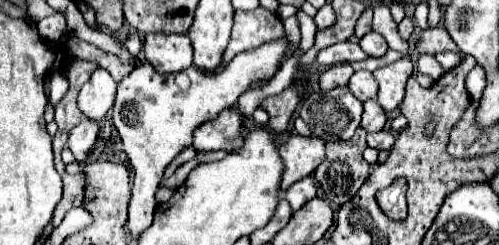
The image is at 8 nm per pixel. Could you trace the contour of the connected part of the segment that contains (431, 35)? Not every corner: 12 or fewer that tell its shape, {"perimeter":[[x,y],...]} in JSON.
{"perimeter":[[424,28],[416,42],[416,54],[460,52],[446,28]]}

